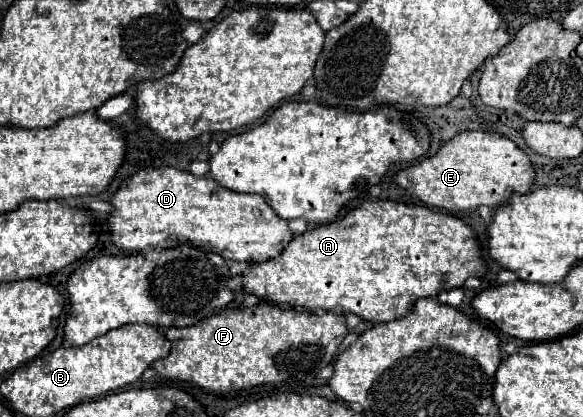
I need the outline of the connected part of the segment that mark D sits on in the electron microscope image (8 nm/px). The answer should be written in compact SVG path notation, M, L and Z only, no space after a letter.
M173 167L135 173L121 183L111 203L115 207L109 215L111 235L115 245L125 251L167 249L179 243L193 243L231 261L263 263L279 257L293 239L287 221L271 209L263 195L223 189L211 177L195 177L189 171Z

